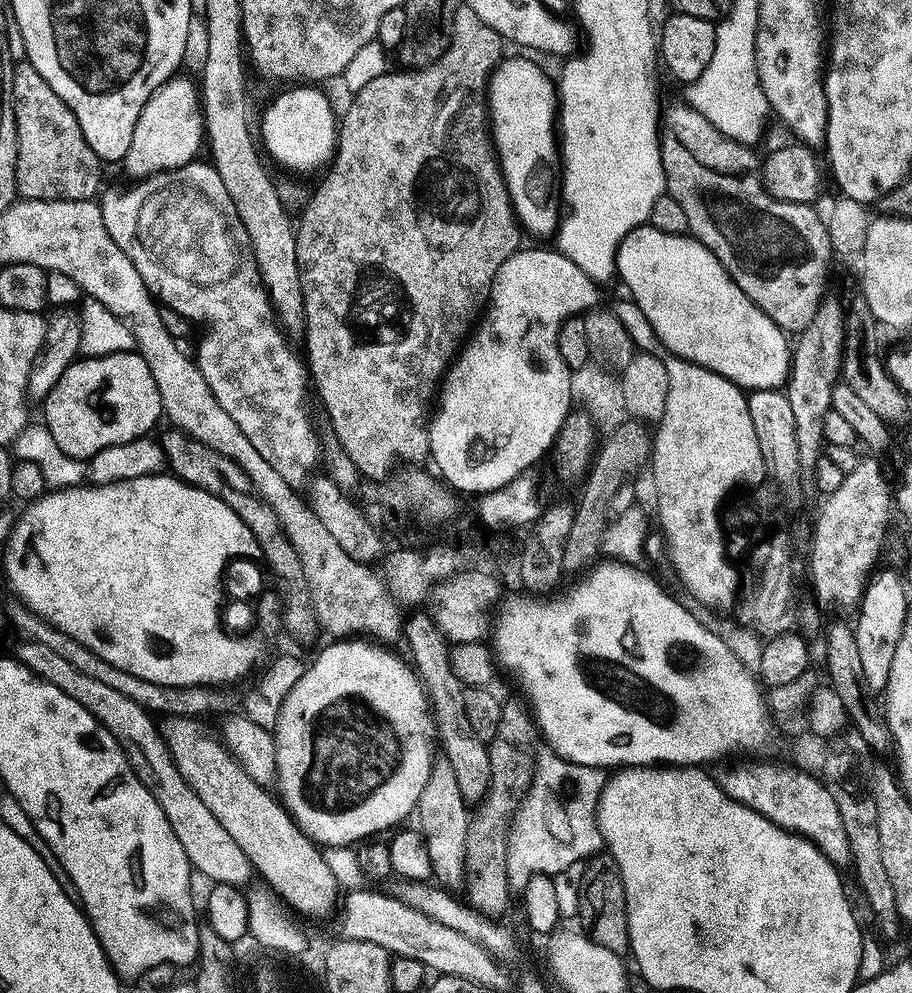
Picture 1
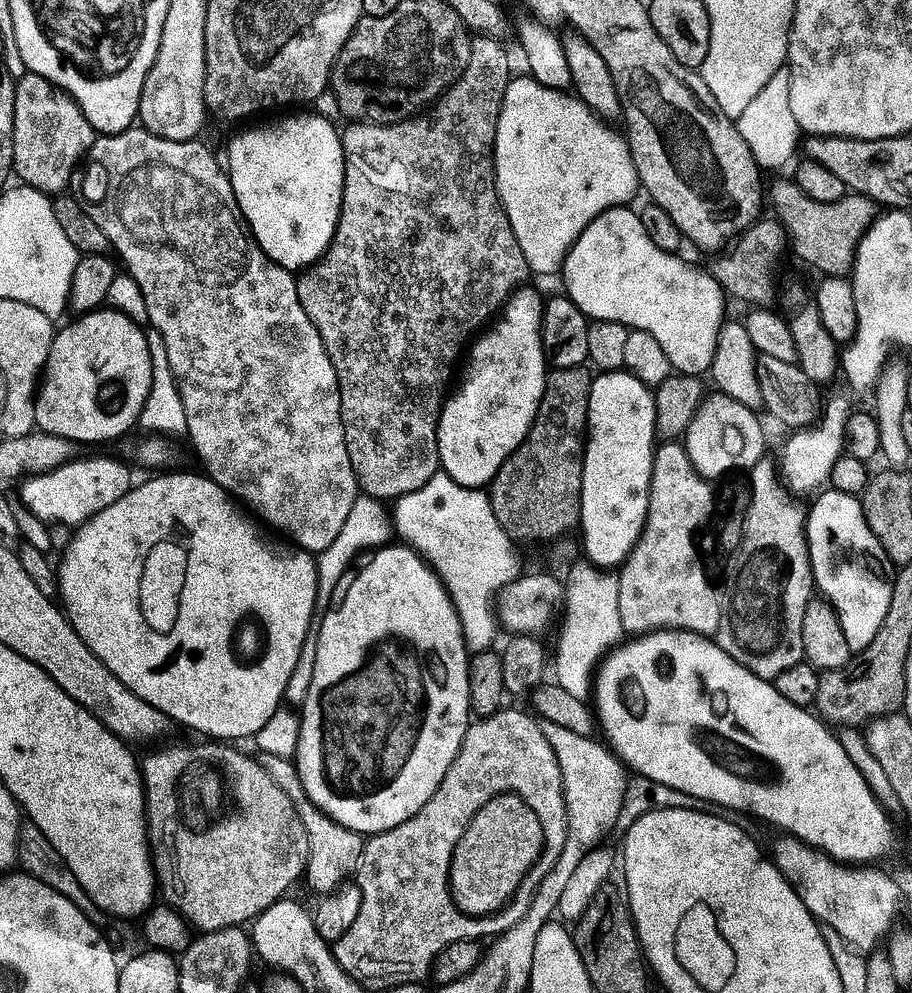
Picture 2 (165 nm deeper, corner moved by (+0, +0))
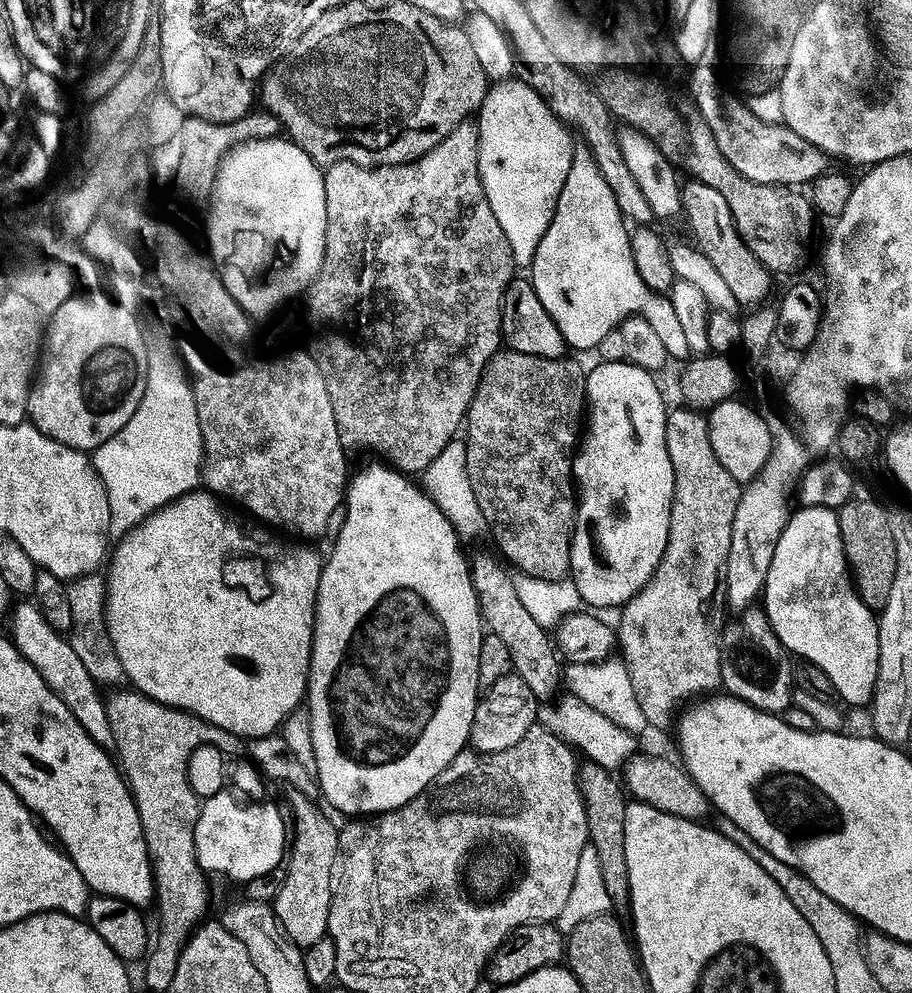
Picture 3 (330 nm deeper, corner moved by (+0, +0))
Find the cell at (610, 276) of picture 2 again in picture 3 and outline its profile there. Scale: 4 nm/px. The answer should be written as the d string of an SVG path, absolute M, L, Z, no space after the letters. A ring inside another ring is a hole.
M587 146L575 149L572 169L566 178L566 186L560 199L556 202L556 213L552 219L550 230L542 240L530 269L530 279L534 290L538 290L538 298L550 313L550 318L558 322L558 330L566 338L569 349L588 352L607 341L613 333L632 316L643 316L654 326L662 338L669 357L673 361L689 359L686 330L682 330L682 321L674 310L671 299L667 295L657 294L646 286L642 274L638 274L638 266L632 253L632 237L618 201L602 176L592 152Z

